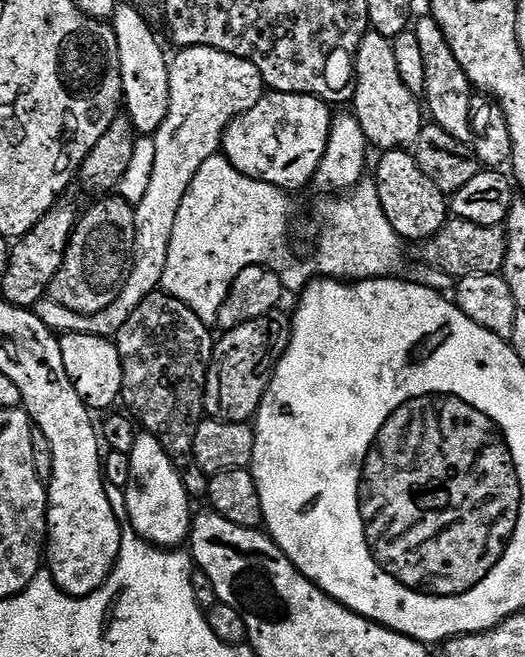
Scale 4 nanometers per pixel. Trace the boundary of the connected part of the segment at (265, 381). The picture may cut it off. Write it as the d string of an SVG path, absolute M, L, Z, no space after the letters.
M277 310L266 314L262 318L254 318L254 322L242 322L242 326L234 326L223 333L224 337L215 341L212 350L212 361L208 366L208 381L204 387L204 411L213 420L222 423L247 424L255 417L260 409L262 398L270 386L276 373L276 367L292 341L293 317Z

